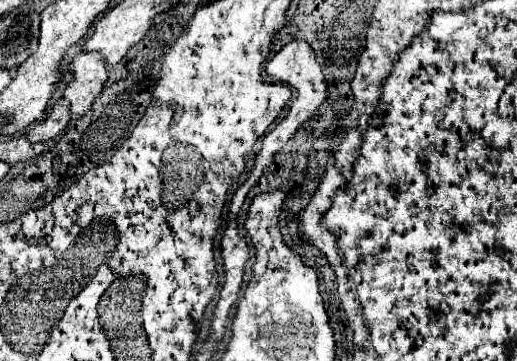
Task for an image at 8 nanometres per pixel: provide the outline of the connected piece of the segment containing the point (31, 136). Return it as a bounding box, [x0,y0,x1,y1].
[27,98,69,142]

